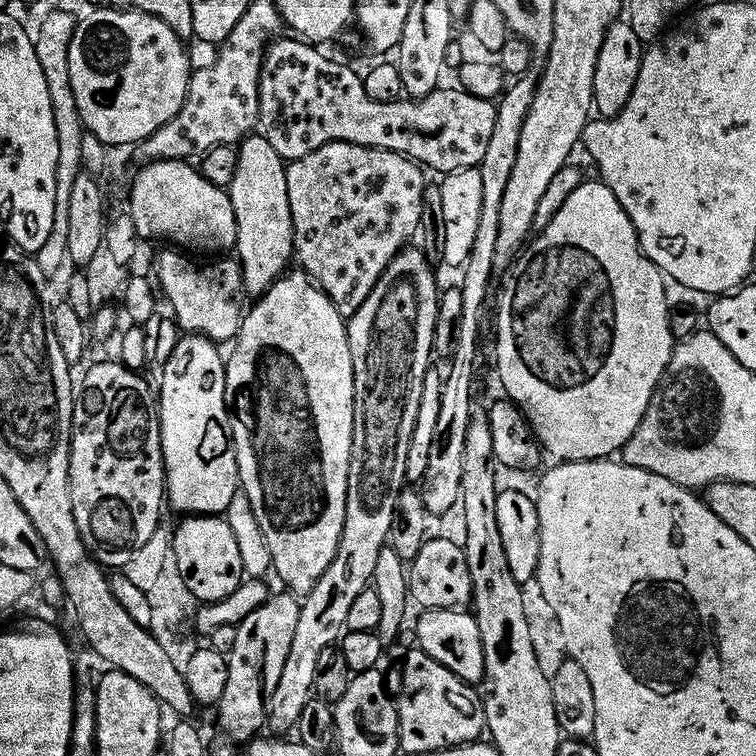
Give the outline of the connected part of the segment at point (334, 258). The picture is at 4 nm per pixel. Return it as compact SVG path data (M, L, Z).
M327 144L301 160L293 160L287 165L288 173L286 174L286 186L290 198L290 214L292 215L292 230L296 243L294 245L294 256L298 261L299 267L303 269L309 280L316 285L320 291L324 292L332 299L332 305L340 309L341 313L351 314L357 312L366 302L374 290L374 286L379 283L382 274L389 266L392 265L393 258L399 255L405 248L409 247L412 235L421 231L420 219L422 218L423 190L426 187L424 175L425 169L417 164L415 160L408 160L404 156L399 156L386 150L377 148L367 148L357 144Z

